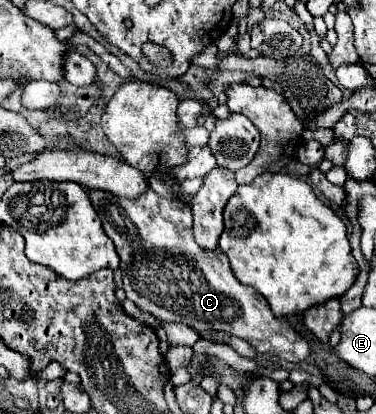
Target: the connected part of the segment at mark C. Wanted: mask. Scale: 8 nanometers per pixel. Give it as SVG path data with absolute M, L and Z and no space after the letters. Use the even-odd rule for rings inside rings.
M151 188L133 200L119 198L101 190L91 190L91 202L97 214L101 216L105 234L113 240L117 254L121 258L125 294L141 310L151 312L153 316L165 322L187 324L197 332L205 332L205 330L227 332L231 336L247 340L257 350L257 354L277 354L279 358L289 362L301 362L309 356L307 340L301 338L285 318L273 318L273 312L269 310L265 298L261 298L261 294L257 294L253 288L241 284L235 278L229 266L229 258L225 258L225 254L219 248L205 250L197 246L193 238L193 218L189 206L177 200L163 198Z

